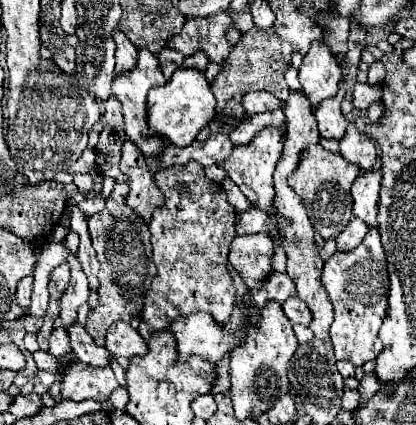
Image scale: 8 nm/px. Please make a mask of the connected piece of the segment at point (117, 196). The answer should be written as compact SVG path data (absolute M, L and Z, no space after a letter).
M116 183L114 191L110 193L106 207L88 219L92 245L98 253L100 261L100 287L98 287L98 305L90 309L86 331L98 339L104 337L108 327L122 319L130 321L132 317L142 313L146 291L150 287L152 277L156 275L156 267L152 263L152 247L150 247L150 231L148 225L122 201L128 195L128 183Z

